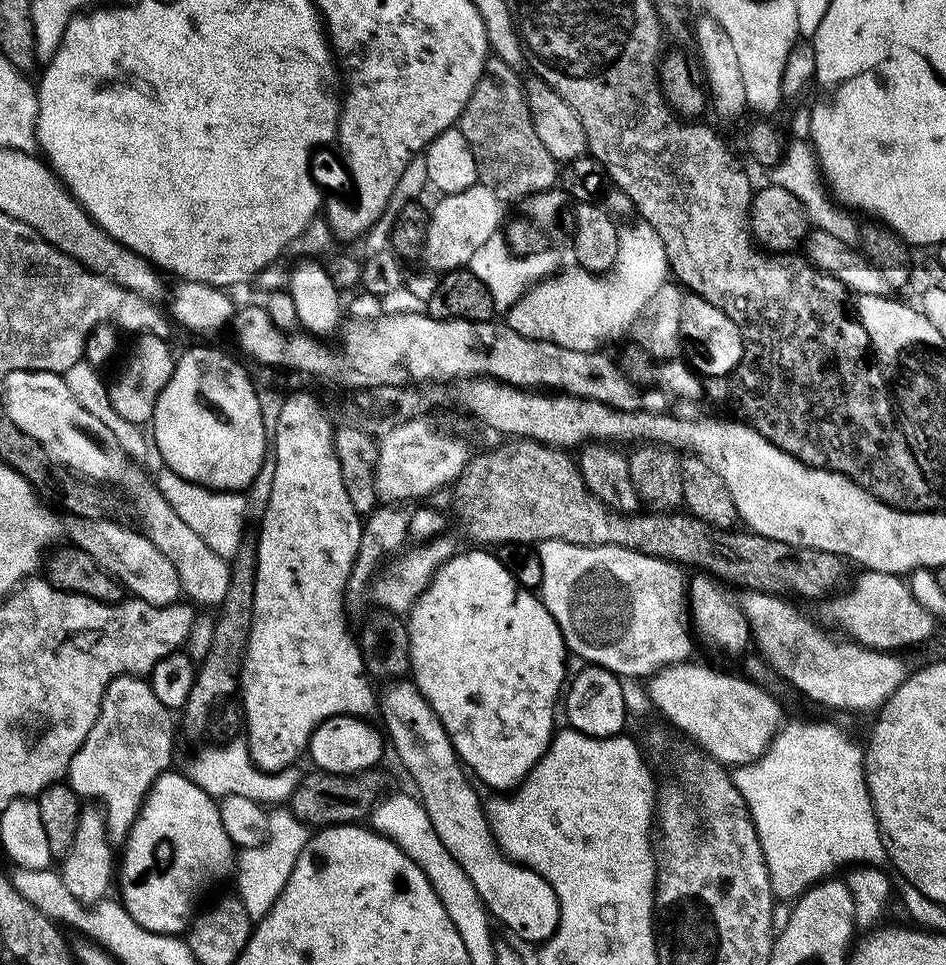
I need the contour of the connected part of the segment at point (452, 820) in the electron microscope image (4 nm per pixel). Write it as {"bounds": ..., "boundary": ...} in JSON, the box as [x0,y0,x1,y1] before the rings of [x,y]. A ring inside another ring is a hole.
{"bounds":[378,678,560,946],"boundary":[[[397,678],[385,683],[383,688],[384,693],[381,691],[378,696],[378,716],[384,719],[388,740],[401,766],[416,783],[415,791],[430,818],[430,826],[434,826],[434,834],[450,850],[450,858],[466,870],[466,878],[474,882],[474,890],[478,890],[478,898],[487,906],[489,917],[497,925],[505,924],[518,939],[529,940],[533,946],[543,944],[554,934],[560,921],[560,903],[550,882],[504,855],[492,833],[485,801],[480,801],[476,793],[477,785],[460,763],[460,755],[454,750],[438,714],[434,714],[416,683]]]}

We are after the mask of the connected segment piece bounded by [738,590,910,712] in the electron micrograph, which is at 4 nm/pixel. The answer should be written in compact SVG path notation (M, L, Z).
M747 590L739 593L740 609L748 619L752 628L752 640L760 647L762 655L768 659L769 664L792 684L804 696L809 696L816 704L825 704L828 708L841 708L844 712L868 712L879 710L890 697L896 693L898 686L909 675L907 668L899 660L895 651L881 651L879 648L868 648L864 644L857 644L851 638L841 638L839 635L831 636L823 632L808 616L803 616L792 604L787 604L787 599L767 592L750 592Z

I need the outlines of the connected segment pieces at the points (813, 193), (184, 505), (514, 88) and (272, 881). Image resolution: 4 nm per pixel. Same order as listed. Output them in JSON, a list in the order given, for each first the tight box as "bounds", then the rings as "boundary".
[{"bounds":[769,139,860,247],"boundary":[[[804,139],[792,141],[787,145],[786,155],[779,164],[773,165],[769,181],[786,188],[788,192],[794,194],[802,204],[809,223],[818,229],[825,230],[834,238],[852,247],[860,245],[860,224],[857,217],[848,210],[845,210],[835,199],[831,198],[827,185],[823,180],[820,171],[820,163],[816,157],[815,149]]]},{"bounds":[154,467,248,562],"boundary":[[[161,467],[160,473],[155,473],[154,482],[159,485],[160,492],[174,506],[174,510],[214,554],[218,554],[226,561],[231,562],[245,543],[244,515],[248,512],[248,504],[244,492],[218,492],[214,488],[203,488],[201,484],[190,482],[178,474],[174,474],[169,468]]]},{"bounds":[458,56,560,203],"boundary":[[[495,56],[484,64],[483,74],[475,84],[458,121],[458,129],[474,156],[477,181],[493,191],[501,203],[518,202],[532,193],[553,188],[560,176],[560,166],[535,133],[523,79],[517,69]]]},{"bounds":[234,806,309,922],"boundary":[[[280,806],[268,812],[267,838],[253,848],[239,849],[234,860],[234,877],[236,876],[234,892],[240,897],[242,906],[246,906],[246,914],[253,922],[263,918],[270,910],[270,906],[278,902],[278,894],[282,894],[290,878],[290,870],[294,870],[298,854],[302,854],[309,835],[309,825],[298,819],[287,807]]]}]

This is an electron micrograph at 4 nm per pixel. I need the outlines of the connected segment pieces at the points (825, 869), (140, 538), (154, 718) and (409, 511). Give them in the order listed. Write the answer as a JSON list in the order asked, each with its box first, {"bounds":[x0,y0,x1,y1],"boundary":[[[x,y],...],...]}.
[{"bounds":[732,720,886,901],"boundary":[[[824,720],[785,723],[772,739],[772,745],[758,759],[741,764],[732,772],[732,781],[748,803],[748,812],[762,846],[773,897],[791,901],[799,898],[813,884],[831,877],[835,868],[865,860],[880,864],[886,860],[886,837],[876,821],[872,795],[864,777],[864,754],[836,724]]]},{"bounds":[70,520,181,606],"boundary":[[[79,520],[70,528],[71,543],[77,548],[86,550],[90,558],[98,562],[121,584],[135,599],[145,600],[154,606],[175,604],[181,599],[178,570],[174,570],[174,562],[150,542],[143,531],[132,529],[128,524],[115,524],[101,520]]]},{"bounds":[66,676,176,845],"boundary":[[[119,676],[110,682],[86,742],[78,754],[72,756],[66,783],[76,791],[77,796],[99,805],[113,845],[123,845],[128,839],[128,832],[152,789],[152,783],[169,771],[172,743],[176,740],[172,716],[173,709],[158,702],[158,694],[154,694],[147,679]]]},{"bounds":[346,502,458,614],"boundary":[[[392,502],[387,506],[377,507],[363,521],[360,533],[360,549],[348,579],[346,600],[352,604],[376,604],[377,609],[393,614],[411,612],[414,602],[428,588],[432,576],[450,557],[457,555],[458,547],[452,540],[436,540],[436,535],[444,528],[444,516],[428,502]]]}]

